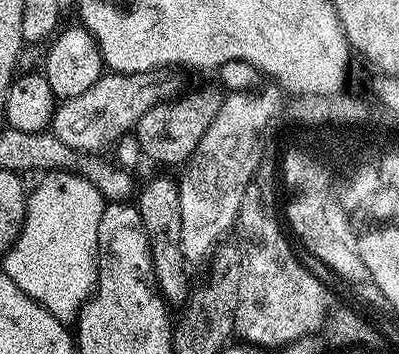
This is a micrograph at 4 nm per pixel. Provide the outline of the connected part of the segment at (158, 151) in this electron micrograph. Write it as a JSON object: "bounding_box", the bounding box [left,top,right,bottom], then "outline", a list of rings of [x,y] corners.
{"bounding_box":[133,86,225,165],"outline":[[[218,86],[215,87],[203,87],[200,91],[188,90],[174,99],[157,104],[153,109],[149,109],[149,113],[145,113],[137,120],[133,134],[148,160],[151,158],[155,163],[176,165],[186,162],[221,107],[225,95]]]}

